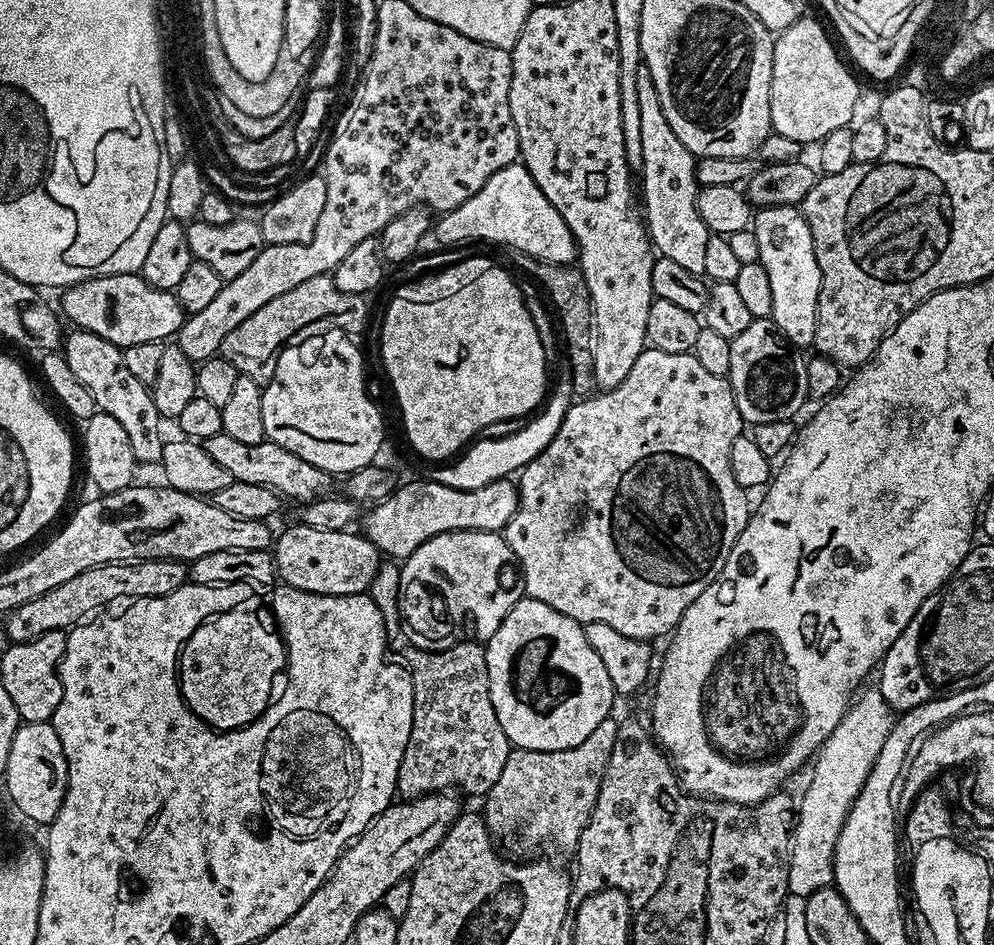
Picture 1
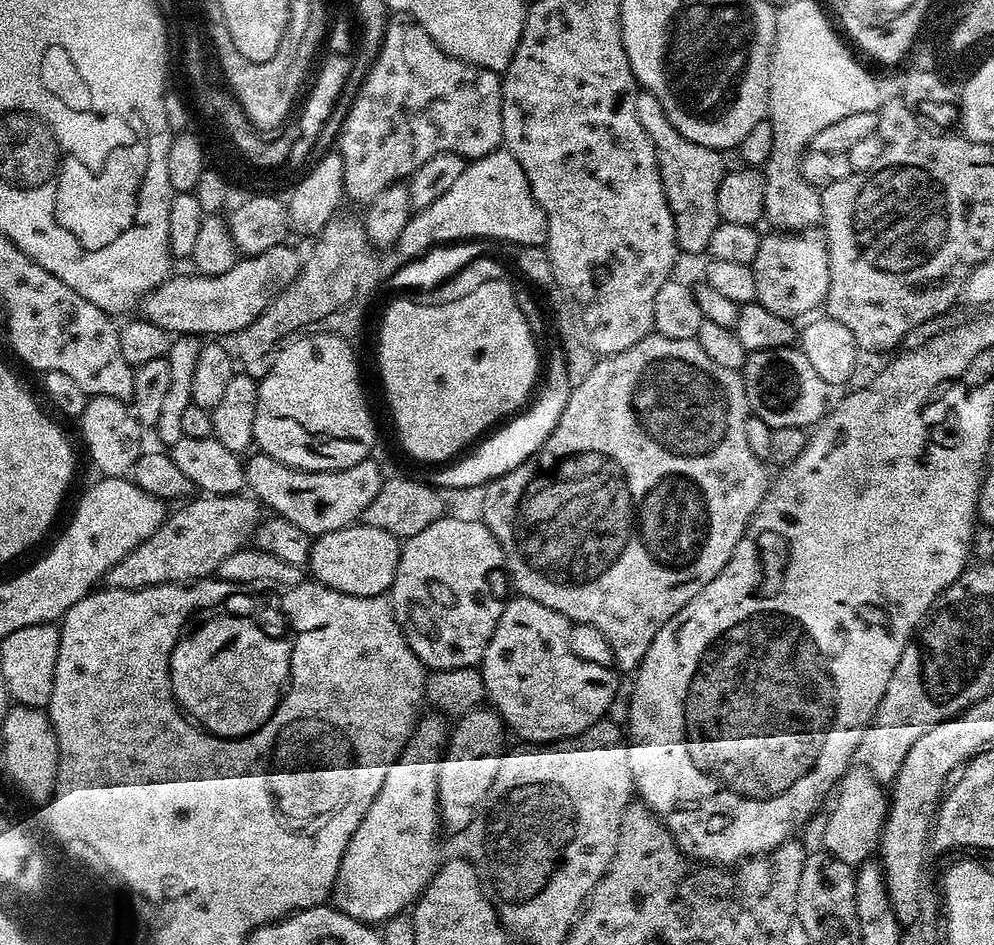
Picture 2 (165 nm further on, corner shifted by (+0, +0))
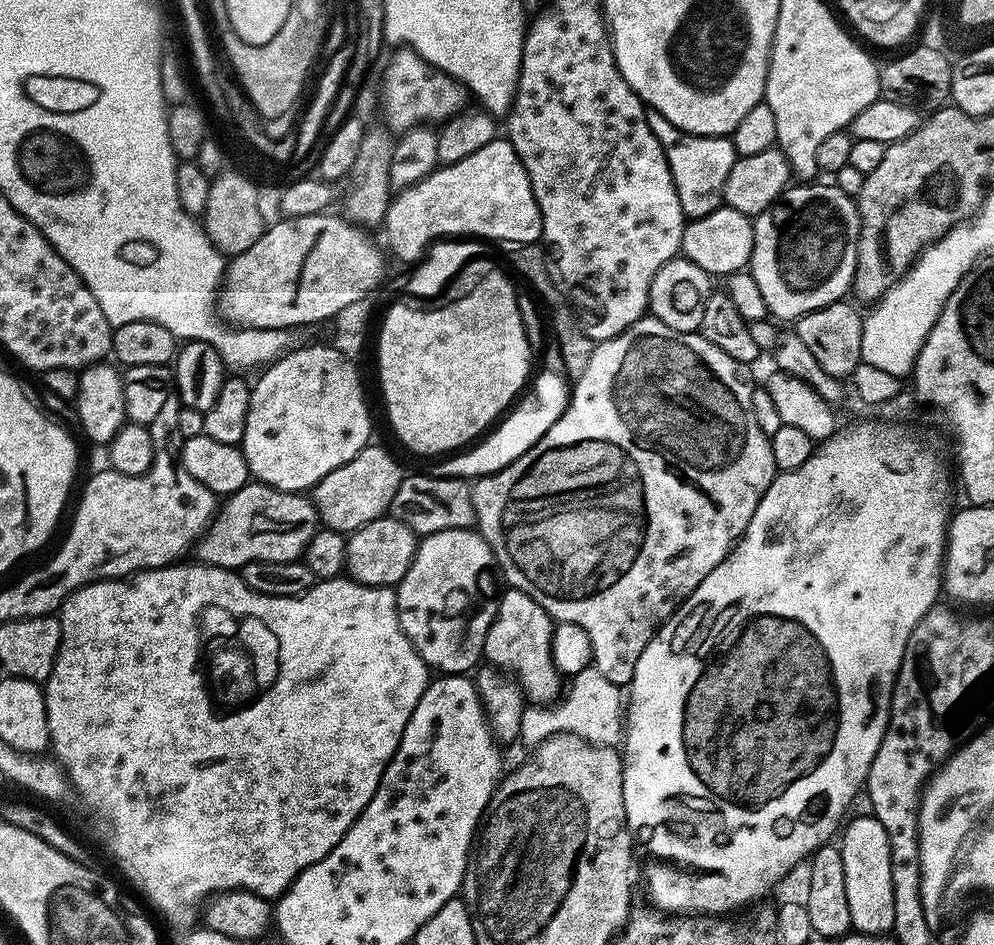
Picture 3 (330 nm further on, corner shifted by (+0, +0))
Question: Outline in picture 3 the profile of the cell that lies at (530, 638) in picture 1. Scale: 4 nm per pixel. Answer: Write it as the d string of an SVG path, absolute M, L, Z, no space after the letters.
M509 587L499 597L496 616L492 619L484 643L483 659L489 665L509 673L524 693L525 701L536 706L553 703L562 692L562 677L550 654L553 627L554 621L545 608L538 606L538 602L534 602L534 598L525 592Z

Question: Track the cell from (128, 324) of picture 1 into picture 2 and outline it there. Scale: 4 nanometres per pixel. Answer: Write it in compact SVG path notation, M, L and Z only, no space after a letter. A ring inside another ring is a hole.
M289 246L271 248L257 256L237 259L236 265L226 274L217 276L169 275L153 292L144 295L138 305L143 319L162 326L169 334L198 336L201 338L224 338L239 334L268 303L284 288L289 288L296 275L300 273L302 256ZM232 332L232 333L231 333ZM208 336L208 337L207 337Z

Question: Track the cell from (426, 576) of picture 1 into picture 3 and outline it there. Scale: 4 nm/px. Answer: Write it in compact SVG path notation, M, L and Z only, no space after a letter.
M472 528L438 530L417 543L410 570L406 570L394 591L398 622L429 669L440 674L468 674L481 663L486 634L496 616L498 597L502 592L496 585L496 576L498 580L496 556L479 531Z

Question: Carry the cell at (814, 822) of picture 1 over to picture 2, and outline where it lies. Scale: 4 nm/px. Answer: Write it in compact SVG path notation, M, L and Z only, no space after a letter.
M863 767L855 768L845 772L840 780L835 793L836 809L823 821L826 826L823 849L853 868L867 861L871 850L873 853L888 819L889 802L882 785Z

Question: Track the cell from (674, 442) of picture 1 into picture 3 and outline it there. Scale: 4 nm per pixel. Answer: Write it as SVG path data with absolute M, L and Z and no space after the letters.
M646 314L634 322L634 326L622 330L622 334L597 343L582 378L571 385L568 407L538 443L510 462L510 466L491 472L489 476L481 476L471 485L476 511L475 527L495 554L503 579L505 576L511 587L534 598L534 602L545 608L553 621L561 624L574 622L582 626L582 630L590 634L592 663L606 682L631 685L634 666L638 666L638 658L642 658L642 650L646 650L650 638L654 638L660 625L676 613L681 602L699 586L702 578L726 559L736 541L744 535L762 494L766 494L770 482L778 474L774 454L770 450L770 437L762 434L758 422L754 422L754 388L748 385L744 372L742 365L730 358L726 350L718 350L714 342L699 332L670 330L666 322Z

